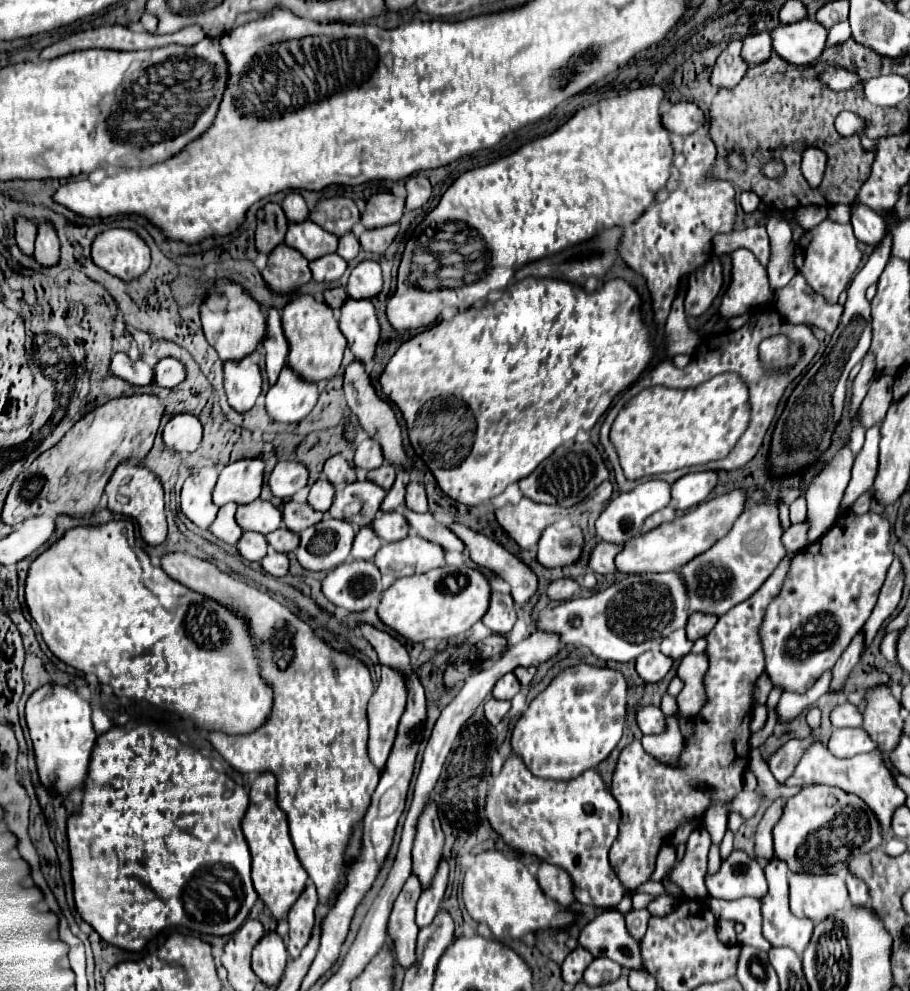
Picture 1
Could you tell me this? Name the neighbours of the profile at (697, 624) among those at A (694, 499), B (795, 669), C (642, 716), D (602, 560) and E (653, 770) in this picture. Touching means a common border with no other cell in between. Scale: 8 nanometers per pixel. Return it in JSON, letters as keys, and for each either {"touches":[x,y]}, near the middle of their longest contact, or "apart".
{"A":"apart","B":"apart","C":"apart","D":"apart","E":{"touches":[712,627]}}

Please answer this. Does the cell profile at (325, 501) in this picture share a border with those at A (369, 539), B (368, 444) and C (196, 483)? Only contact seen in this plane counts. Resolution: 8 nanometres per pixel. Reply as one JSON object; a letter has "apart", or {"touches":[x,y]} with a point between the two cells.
{"A":"apart","B":"apart","C":"apart"}

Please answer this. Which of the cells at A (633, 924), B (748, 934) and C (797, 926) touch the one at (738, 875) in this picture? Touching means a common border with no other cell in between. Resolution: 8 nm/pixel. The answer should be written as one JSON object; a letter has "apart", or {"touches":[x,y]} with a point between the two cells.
{"A":"apart","B":{"touches":[735,898]},"C":{"touches":[765,879]}}

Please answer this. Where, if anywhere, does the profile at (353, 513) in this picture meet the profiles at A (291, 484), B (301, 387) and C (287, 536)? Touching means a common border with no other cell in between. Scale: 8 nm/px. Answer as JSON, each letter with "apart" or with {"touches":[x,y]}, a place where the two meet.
{"A":"apart","B":"apart","C":"apart"}

